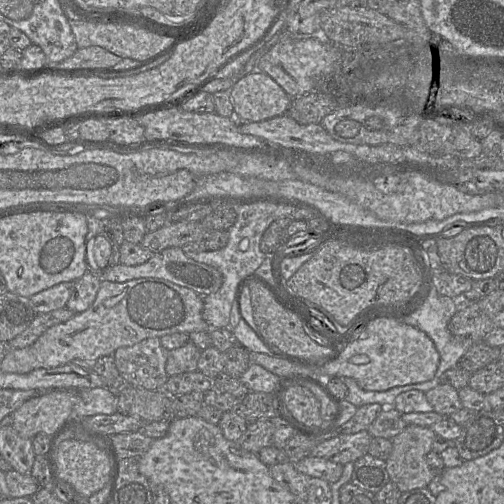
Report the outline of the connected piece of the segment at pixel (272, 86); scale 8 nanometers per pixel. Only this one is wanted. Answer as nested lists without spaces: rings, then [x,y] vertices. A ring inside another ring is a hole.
[[[251,72],[229,90],[234,117],[239,122],[259,122],[287,113],[291,97],[269,75]]]

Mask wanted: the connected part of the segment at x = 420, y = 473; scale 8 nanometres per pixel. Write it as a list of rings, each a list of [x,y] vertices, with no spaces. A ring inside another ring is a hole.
[[[407,425],[391,439],[392,451],[386,460],[386,469],[390,480],[397,485],[402,493],[427,487],[436,475],[427,463],[427,454],[432,450],[435,436],[431,427]]]

